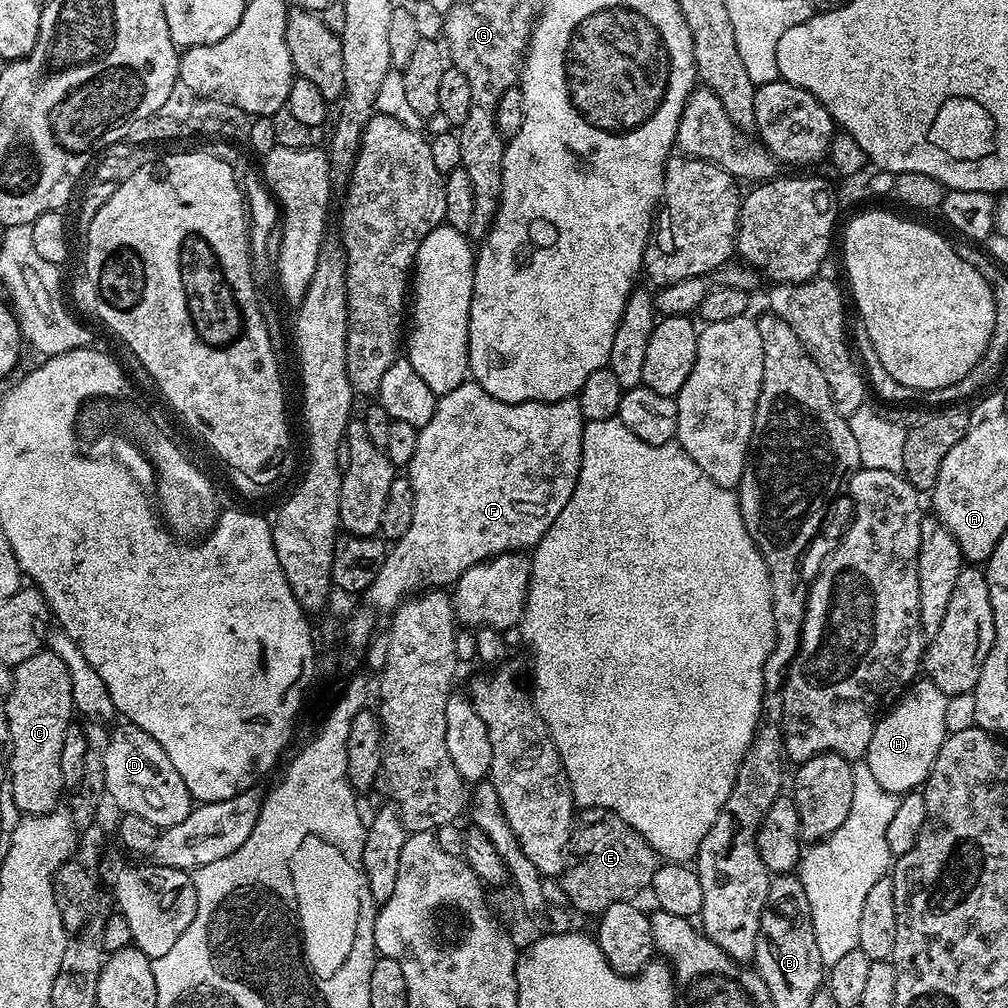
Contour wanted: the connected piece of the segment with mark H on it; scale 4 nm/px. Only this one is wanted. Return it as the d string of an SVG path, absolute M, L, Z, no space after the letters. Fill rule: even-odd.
M920 678L895 701L897 704L889 712L887 709L877 719L866 763L882 790L897 794L914 792L927 780L938 750L942 750L944 739L950 734L946 726L948 697L934 682Z

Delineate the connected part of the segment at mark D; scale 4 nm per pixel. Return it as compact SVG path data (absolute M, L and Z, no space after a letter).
M131 722L121 725L111 729L106 746L106 792L118 802L121 813L139 814L161 830L182 822L194 807L182 774L174 770L174 762L166 758L166 750L162 750L146 730Z

